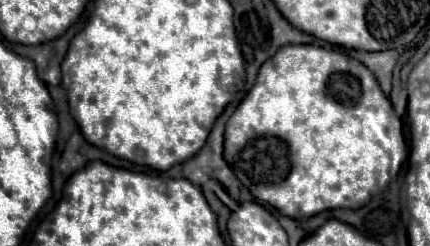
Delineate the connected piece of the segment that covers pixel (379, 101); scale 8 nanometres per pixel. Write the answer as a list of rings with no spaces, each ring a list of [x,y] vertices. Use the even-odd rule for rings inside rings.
[[[287,44],[283,46],[273,58],[269,58],[257,74],[257,82],[251,88],[251,92],[243,98],[243,102],[237,106],[233,116],[229,118],[225,126],[225,160],[233,168],[235,176],[239,182],[259,200],[267,202],[273,208],[277,208],[281,214],[303,220],[311,218],[323,210],[333,210],[333,208],[361,208],[371,200],[373,194],[377,194],[381,188],[385,188],[391,179],[397,176],[401,165],[409,154],[408,143],[403,131],[403,122],[395,113],[389,98],[383,94],[379,88],[379,82],[375,74],[363,66],[359,60],[353,60],[340,50],[315,46],[312,44]]]

